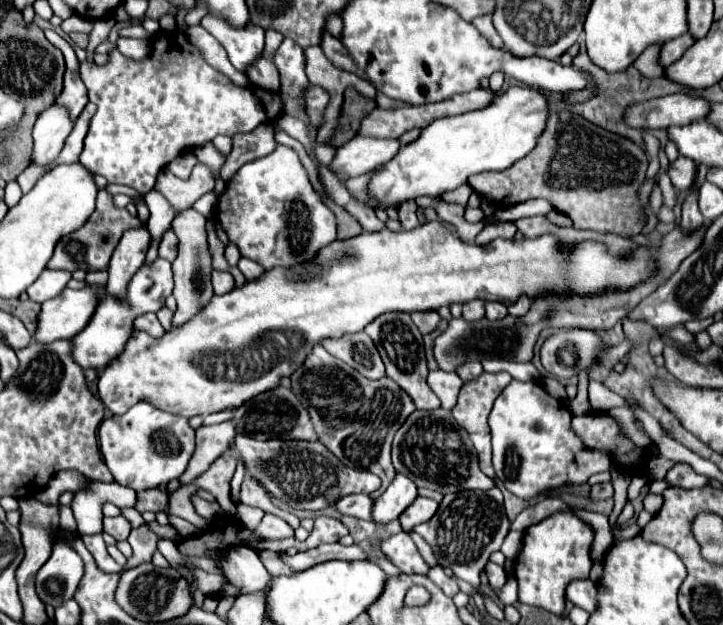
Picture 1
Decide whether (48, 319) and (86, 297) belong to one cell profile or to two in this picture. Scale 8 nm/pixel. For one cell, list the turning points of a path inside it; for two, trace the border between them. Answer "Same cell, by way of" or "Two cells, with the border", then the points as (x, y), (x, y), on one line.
Same cell, by way of (67, 312)

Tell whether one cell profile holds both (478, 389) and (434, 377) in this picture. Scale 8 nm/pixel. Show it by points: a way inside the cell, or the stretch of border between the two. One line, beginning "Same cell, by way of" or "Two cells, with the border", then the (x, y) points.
Two cells, with the border (452, 411), (452, 409), (457, 405), (457, 400), (462, 385), (464, 384)

